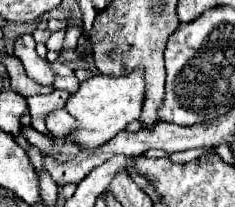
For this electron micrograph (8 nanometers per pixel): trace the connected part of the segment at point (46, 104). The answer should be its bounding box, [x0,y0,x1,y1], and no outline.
[26,90,68,134]

